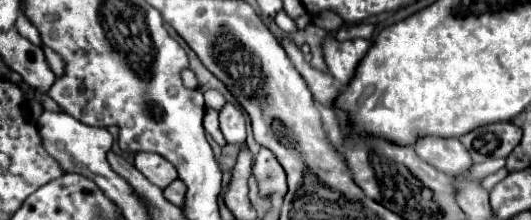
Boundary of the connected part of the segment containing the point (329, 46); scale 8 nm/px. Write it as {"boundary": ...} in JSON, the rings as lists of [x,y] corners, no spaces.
{"boundary":[[[329,39],[325,43],[325,63],[341,87],[349,85],[359,61],[365,57],[371,43],[371,39],[351,39],[343,43]]]}

